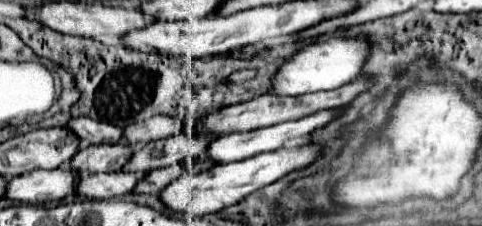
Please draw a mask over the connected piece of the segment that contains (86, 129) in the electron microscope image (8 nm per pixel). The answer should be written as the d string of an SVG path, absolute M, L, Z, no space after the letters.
M71 118L67 128L83 144L117 144L123 134L123 128L117 128L107 122L97 122L91 118Z

